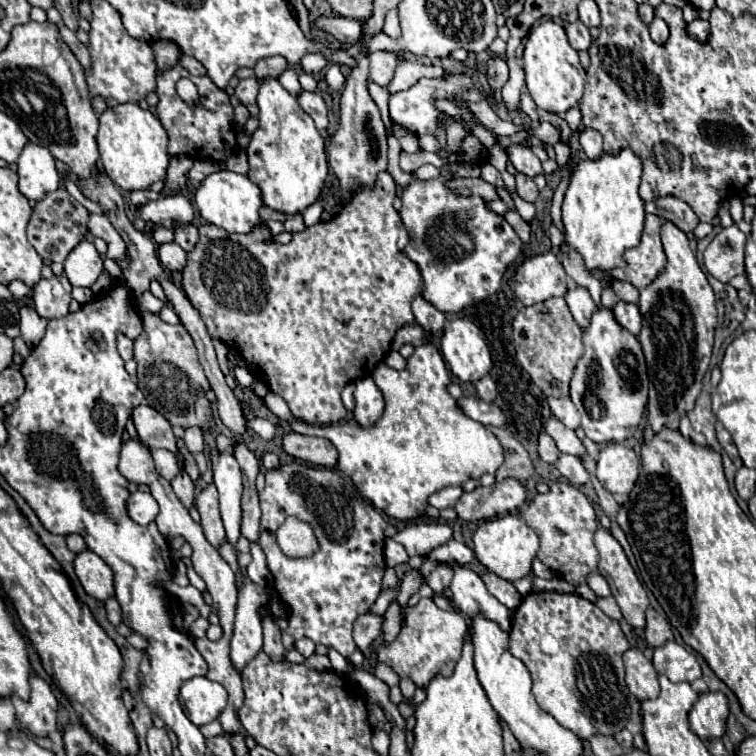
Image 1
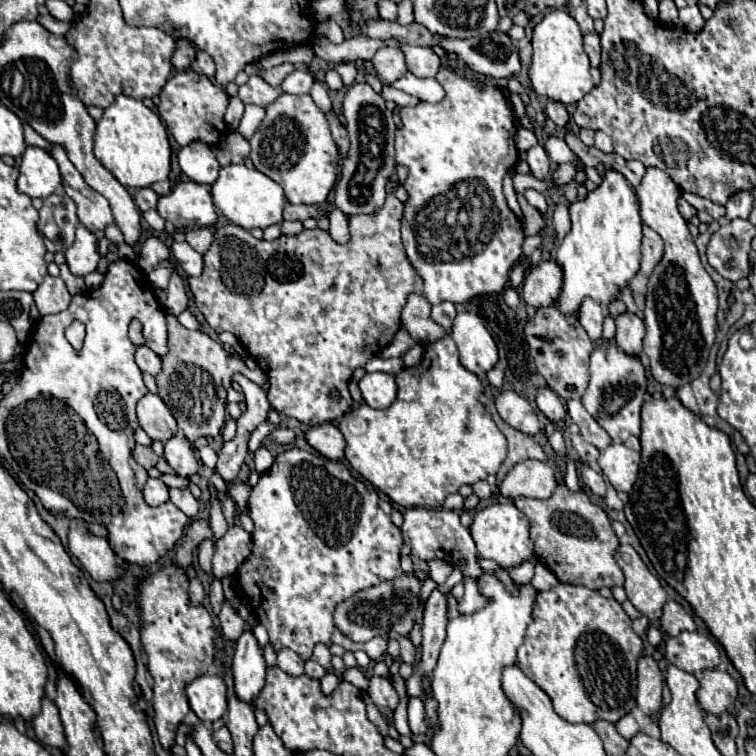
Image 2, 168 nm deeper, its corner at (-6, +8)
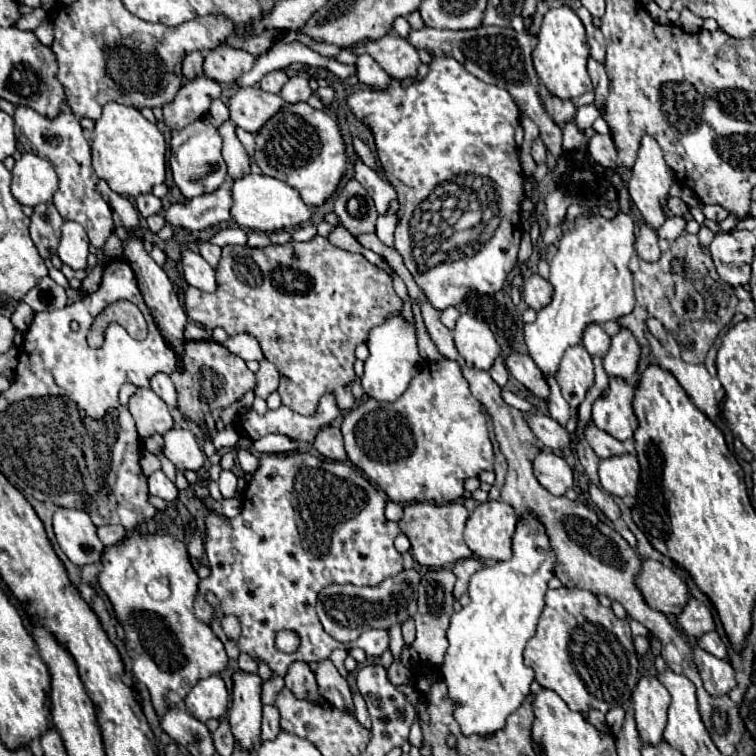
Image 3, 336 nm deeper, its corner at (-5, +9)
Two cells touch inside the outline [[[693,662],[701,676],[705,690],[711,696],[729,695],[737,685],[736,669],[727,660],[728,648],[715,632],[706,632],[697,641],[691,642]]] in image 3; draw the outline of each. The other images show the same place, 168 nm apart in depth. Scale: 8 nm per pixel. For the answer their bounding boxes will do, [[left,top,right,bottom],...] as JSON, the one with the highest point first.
[[696,630,728,658],[691,641,737,696]]

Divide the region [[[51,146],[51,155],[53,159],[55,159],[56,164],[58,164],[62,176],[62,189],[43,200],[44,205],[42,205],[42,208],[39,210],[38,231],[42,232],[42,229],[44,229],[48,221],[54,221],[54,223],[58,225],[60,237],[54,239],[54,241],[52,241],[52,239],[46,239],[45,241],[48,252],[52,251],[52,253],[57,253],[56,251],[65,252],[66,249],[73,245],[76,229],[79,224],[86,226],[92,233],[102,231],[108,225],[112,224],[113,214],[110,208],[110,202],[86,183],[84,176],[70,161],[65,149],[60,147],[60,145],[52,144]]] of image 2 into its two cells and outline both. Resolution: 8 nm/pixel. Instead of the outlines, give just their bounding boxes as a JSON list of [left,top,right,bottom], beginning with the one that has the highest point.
[[51,144,113,233],[38,191,81,252]]

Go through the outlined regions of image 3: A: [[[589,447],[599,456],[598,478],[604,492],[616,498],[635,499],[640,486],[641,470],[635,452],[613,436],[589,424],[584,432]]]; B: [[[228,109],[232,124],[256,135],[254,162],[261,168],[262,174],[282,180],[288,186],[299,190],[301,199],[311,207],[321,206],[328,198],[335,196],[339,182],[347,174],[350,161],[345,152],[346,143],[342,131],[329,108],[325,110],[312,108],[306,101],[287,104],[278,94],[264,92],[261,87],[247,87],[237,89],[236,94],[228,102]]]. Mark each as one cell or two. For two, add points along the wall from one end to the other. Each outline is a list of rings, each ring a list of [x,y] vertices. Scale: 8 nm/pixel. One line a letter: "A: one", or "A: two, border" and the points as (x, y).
A: two, border (630, 451), (611, 455), (600, 460)
B: two, border (285, 104), (262, 126), (257, 135)

